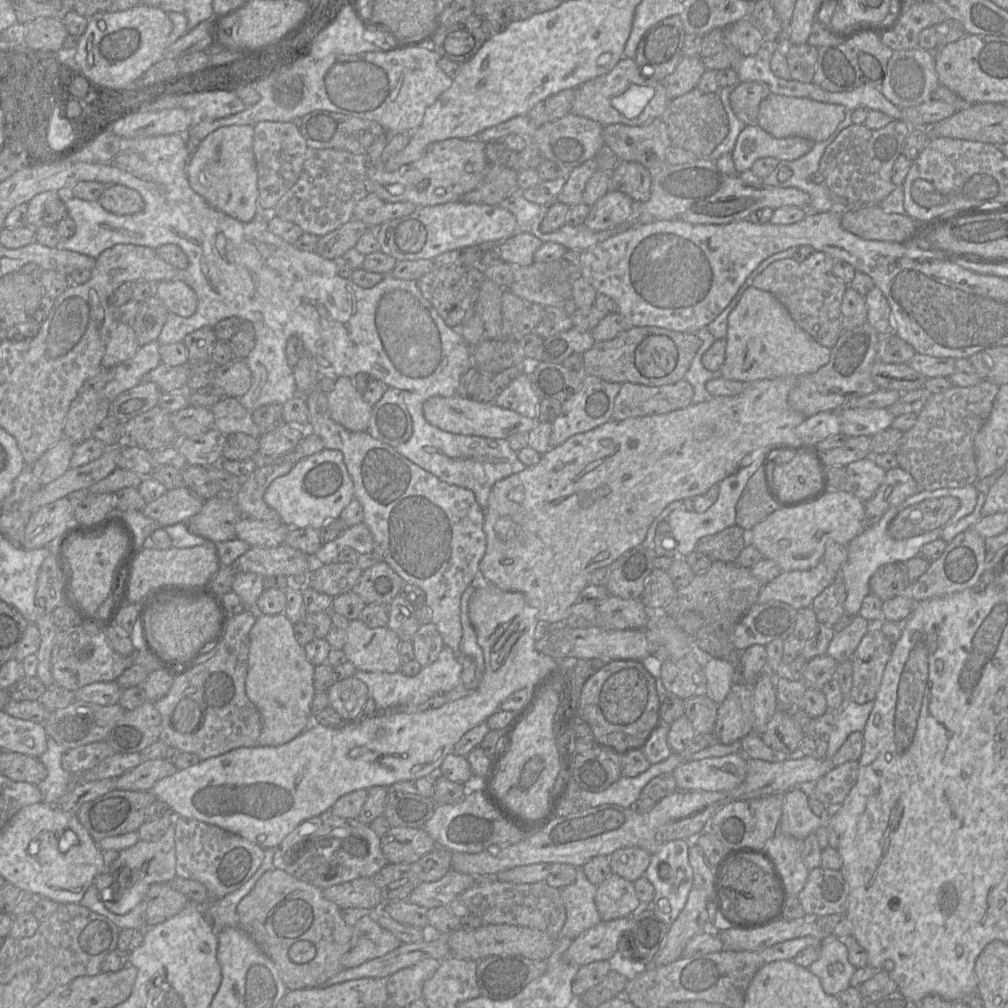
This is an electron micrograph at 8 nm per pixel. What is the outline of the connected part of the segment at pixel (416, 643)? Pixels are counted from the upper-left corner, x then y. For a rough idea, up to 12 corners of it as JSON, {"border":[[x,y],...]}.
{"border":[[433,623],[420,625],[411,640],[423,667],[445,647]]}

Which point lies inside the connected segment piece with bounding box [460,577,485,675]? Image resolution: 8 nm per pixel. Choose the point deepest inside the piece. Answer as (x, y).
(469, 647)

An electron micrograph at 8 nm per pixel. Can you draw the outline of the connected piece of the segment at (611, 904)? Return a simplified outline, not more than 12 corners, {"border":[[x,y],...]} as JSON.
{"border":[[615,873],[597,886],[602,921],[642,907],[634,884]]}

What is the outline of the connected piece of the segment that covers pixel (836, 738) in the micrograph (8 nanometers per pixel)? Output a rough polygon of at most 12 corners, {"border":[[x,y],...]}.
{"border":[[848,700],[836,712],[826,758],[833,758],[850,734],[863,733],[874,701]]}

